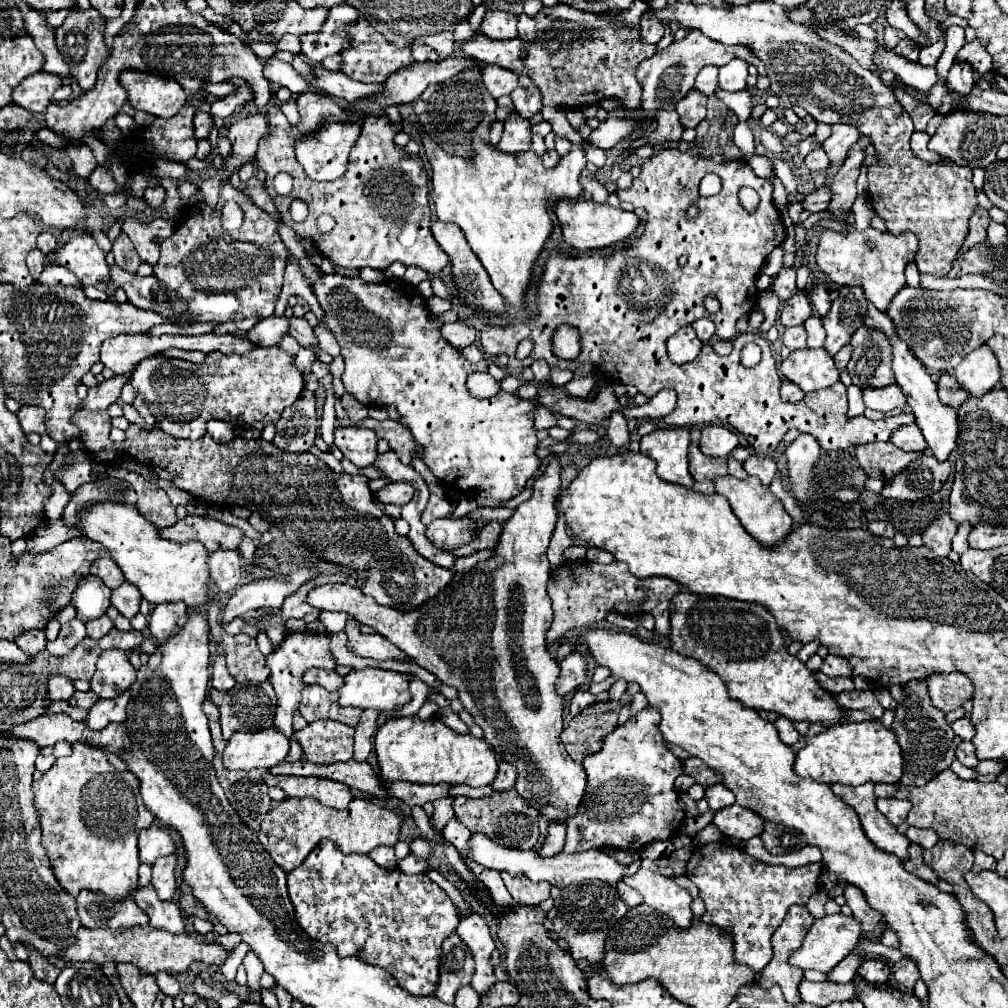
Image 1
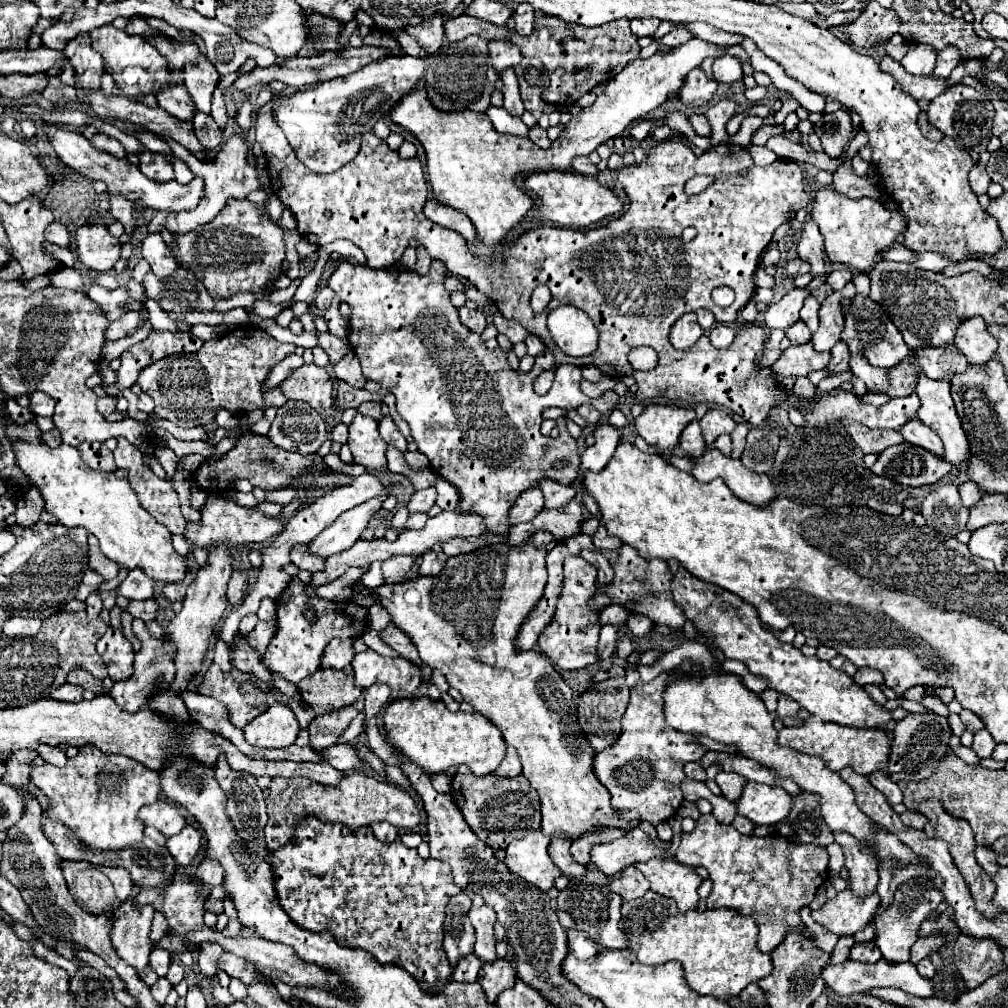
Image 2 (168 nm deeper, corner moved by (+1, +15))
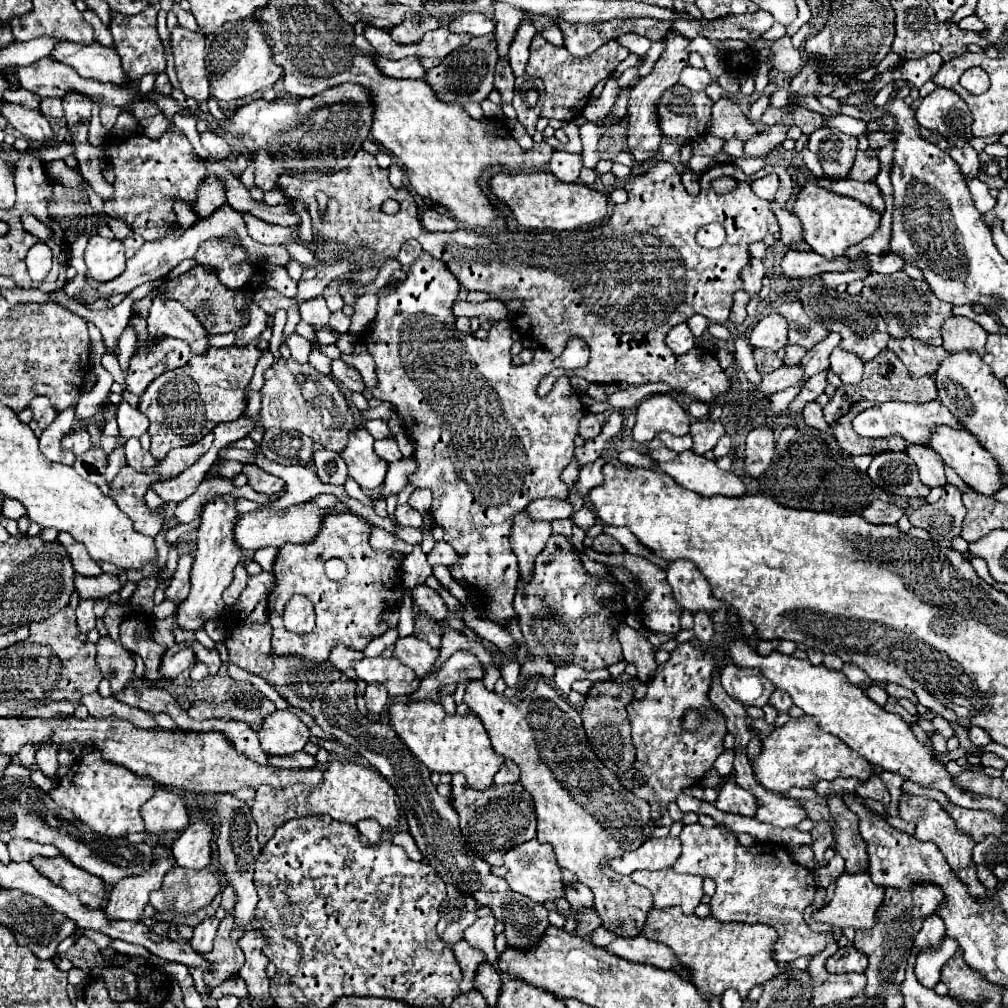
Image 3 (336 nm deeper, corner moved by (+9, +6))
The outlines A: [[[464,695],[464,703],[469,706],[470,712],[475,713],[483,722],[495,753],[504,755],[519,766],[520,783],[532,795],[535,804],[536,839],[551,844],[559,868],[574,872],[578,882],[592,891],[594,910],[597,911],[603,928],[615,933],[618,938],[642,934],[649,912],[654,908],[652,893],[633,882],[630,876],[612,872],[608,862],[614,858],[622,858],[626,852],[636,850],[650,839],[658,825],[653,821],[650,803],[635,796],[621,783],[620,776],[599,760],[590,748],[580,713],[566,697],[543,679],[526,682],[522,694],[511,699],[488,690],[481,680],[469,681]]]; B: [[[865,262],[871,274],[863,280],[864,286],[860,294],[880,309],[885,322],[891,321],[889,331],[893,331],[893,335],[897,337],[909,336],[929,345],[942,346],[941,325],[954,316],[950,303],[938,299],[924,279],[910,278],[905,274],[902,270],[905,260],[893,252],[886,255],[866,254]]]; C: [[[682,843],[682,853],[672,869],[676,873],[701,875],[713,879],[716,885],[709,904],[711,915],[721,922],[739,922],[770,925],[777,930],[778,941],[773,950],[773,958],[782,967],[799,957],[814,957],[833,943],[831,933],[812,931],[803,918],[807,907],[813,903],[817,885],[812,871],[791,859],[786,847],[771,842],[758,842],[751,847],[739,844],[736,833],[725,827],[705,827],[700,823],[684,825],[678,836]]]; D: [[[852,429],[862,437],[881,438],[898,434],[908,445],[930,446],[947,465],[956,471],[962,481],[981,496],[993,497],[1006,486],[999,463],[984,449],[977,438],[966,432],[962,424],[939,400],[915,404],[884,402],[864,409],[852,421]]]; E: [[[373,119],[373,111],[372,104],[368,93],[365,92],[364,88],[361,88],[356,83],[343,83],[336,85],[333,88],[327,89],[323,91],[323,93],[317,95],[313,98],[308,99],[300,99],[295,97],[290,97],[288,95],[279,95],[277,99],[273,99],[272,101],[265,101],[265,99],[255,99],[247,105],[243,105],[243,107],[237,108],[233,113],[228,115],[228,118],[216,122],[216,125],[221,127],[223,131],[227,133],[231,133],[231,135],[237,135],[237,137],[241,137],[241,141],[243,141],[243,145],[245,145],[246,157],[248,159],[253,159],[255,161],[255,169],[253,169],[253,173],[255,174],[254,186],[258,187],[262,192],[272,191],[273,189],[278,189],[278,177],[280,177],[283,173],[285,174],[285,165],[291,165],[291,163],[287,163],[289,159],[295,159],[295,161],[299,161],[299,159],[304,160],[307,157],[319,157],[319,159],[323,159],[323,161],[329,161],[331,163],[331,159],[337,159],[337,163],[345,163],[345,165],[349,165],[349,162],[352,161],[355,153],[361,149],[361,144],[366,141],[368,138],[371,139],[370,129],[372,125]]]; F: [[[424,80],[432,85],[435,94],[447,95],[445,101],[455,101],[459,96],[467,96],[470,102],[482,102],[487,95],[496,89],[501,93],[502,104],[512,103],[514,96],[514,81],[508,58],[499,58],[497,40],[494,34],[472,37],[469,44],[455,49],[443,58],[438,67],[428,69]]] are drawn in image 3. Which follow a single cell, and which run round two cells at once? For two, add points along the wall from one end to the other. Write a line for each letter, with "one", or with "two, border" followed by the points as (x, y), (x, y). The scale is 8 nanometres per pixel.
A: one
B: two, border (901, 270), (889, 273), (871, 272)
C: one
D: two, border (963, 430), (950, 428), (947, 425), (937, 427), (930, 437), (929, 445)
E: one
F: two, border (500, 58), (495, 63), (493, 73), (494, 88)

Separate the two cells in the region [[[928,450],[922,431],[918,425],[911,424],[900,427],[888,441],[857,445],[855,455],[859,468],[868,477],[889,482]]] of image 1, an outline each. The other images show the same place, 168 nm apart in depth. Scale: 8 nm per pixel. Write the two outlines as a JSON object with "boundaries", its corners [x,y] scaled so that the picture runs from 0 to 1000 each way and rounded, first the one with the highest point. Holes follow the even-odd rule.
{"boundaries":[[[[896,422],[893,424],[882,437],[887,442],[899,448],[916,448],[921,449],[921,439],[917,437],[915,428],[911,422]]],[[[881,437],[850,441],[848,451],[852,464],[856,465],[861,473],[882,478],[889,470],[898,466],[903,458],[915,453],[916,448],[895,447]]]]}

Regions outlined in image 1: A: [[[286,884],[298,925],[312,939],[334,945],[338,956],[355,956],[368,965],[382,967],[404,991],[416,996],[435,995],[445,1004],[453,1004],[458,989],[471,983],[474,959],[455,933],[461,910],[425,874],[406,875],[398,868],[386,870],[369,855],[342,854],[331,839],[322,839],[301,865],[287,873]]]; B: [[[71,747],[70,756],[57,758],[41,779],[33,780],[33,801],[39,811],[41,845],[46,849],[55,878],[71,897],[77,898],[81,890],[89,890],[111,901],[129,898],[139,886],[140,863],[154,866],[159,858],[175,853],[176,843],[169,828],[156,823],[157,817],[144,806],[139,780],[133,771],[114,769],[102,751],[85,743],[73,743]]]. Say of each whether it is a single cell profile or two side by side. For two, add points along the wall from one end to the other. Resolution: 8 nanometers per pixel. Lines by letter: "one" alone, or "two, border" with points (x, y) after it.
A: two, border (454, 932), (442, 942), (435, 994)
B: two, border (155, 823), (144, 828), (137, 835), (136, 846), (138, 857), (141, 861)

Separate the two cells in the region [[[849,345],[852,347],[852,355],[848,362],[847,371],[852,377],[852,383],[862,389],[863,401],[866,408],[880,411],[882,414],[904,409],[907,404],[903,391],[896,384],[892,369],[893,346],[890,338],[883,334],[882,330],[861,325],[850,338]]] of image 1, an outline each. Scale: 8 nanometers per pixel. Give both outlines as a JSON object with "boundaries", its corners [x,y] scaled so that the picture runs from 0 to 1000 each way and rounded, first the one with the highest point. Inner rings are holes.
{"boundaries":[[[[856,321],[847,329],[842,342],[846,348],[840,368],[849,384],[873,385],[889,381],[885,366],[886,343],[875,327]]],[[[891,381],[882,384],[855,386],[856,398],[859,405],[873,408],[875,411],[897,406],[900,401],[896,388]]]]}

